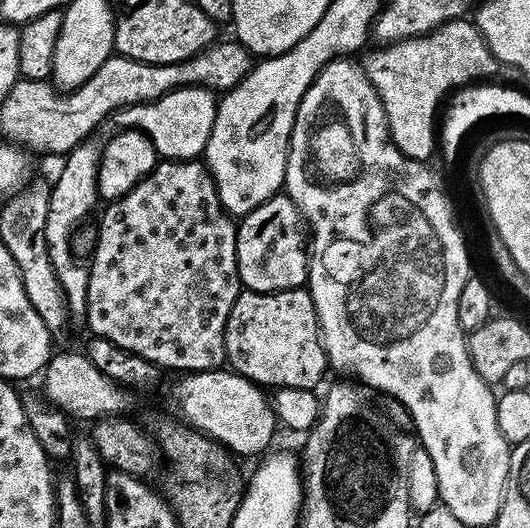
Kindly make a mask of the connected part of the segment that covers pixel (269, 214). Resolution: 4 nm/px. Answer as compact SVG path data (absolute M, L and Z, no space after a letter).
M287 196L268 198L237 222L237 274L246 290L270 294L304 287L309 280L309 256L303 215Z

